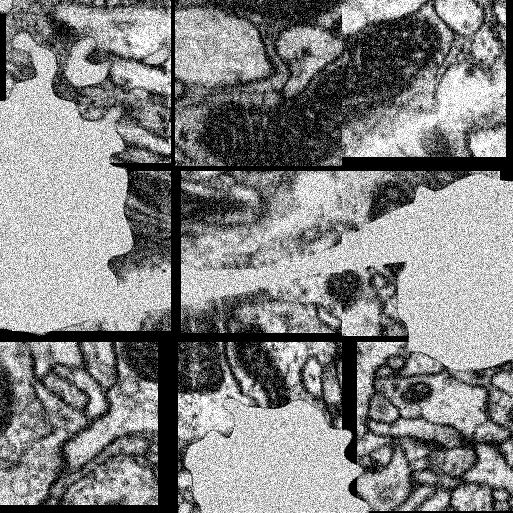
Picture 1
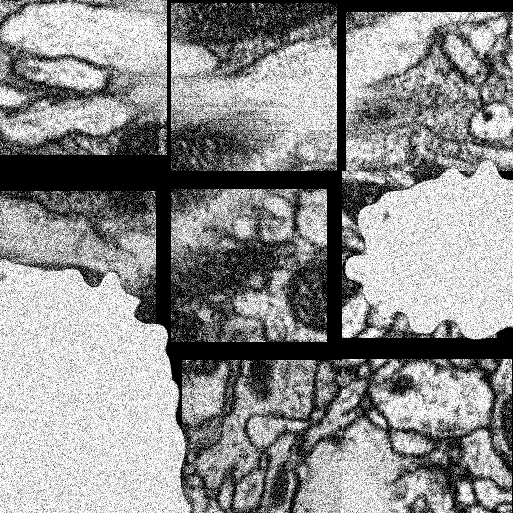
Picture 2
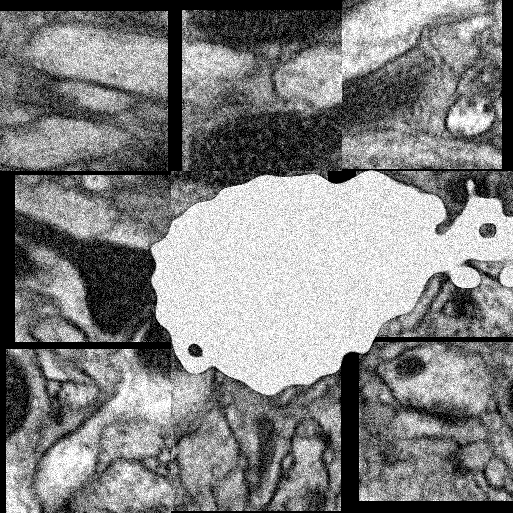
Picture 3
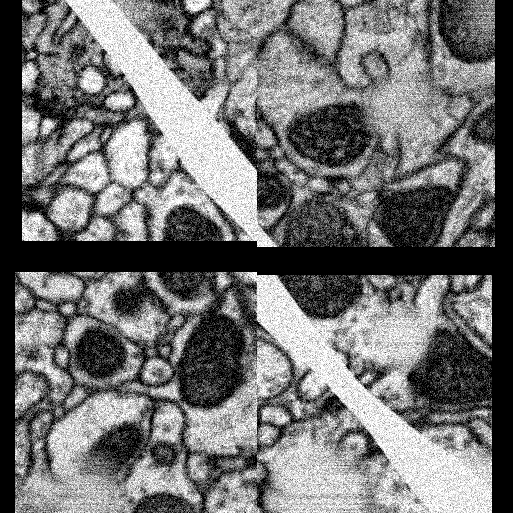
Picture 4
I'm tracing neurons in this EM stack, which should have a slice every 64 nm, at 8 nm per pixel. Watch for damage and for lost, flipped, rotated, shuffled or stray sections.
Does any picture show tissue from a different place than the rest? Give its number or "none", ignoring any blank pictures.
4

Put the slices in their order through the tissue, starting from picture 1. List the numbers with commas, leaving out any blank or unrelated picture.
1, 3, 2

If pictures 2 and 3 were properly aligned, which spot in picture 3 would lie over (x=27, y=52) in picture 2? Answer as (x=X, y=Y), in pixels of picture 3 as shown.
(x=37, y=71)

